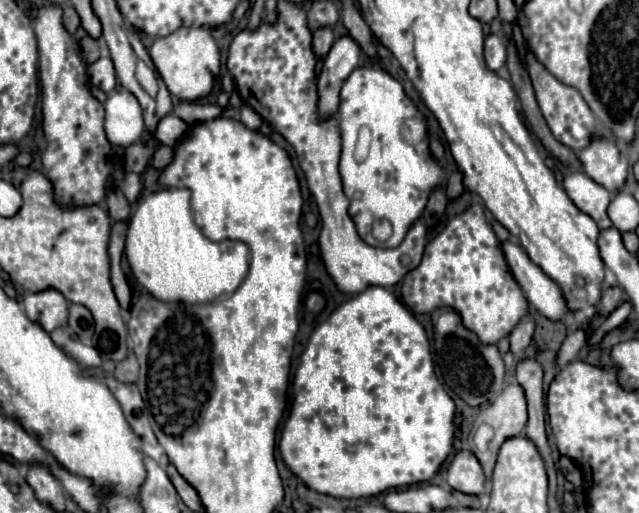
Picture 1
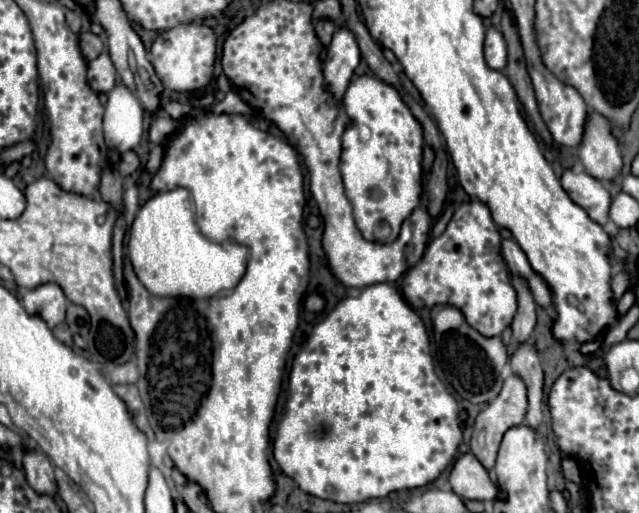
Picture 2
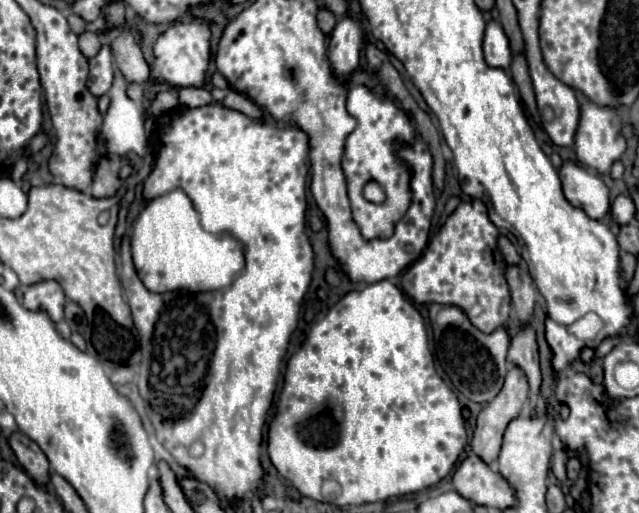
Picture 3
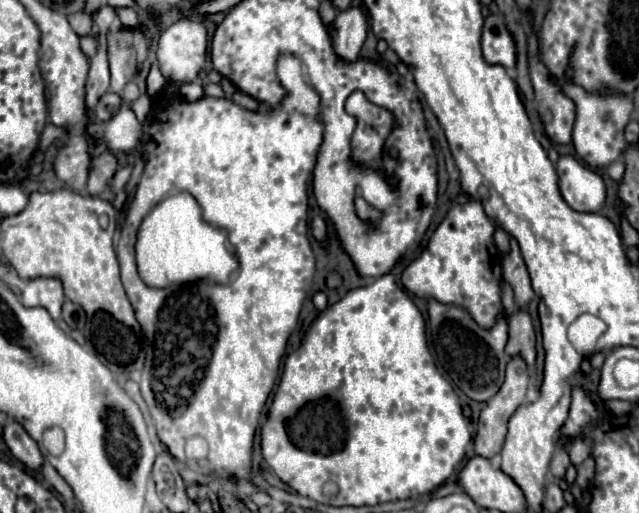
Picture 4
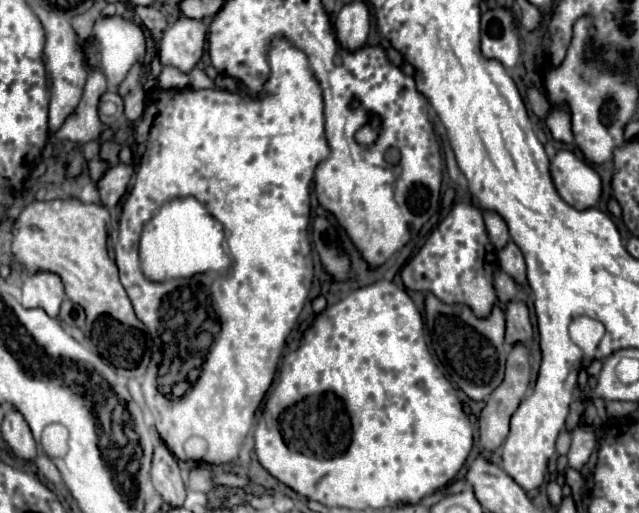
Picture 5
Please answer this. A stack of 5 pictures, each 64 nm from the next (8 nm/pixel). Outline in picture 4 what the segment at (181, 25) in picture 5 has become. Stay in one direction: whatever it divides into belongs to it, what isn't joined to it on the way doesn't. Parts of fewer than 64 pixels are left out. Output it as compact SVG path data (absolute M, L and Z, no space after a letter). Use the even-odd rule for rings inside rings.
M180 18L166 28L158 42L158 66L166 78L194 82L206 62L208 34L202 22Z

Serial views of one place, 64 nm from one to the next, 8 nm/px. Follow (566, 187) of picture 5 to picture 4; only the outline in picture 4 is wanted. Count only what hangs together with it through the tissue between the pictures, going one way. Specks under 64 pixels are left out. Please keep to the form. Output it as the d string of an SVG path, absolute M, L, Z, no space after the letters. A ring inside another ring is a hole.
M560 156L556 162L558 186L566 204L578 212L600 212L606 200L604 180L574 156Z

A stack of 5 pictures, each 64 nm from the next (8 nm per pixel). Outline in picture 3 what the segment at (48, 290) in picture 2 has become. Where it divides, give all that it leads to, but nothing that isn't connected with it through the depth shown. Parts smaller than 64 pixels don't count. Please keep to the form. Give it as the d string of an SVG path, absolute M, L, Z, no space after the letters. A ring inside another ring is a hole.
M42 280L26 288L24 306L28 310L46 310L52 322L64 318L64 292L56 280Z

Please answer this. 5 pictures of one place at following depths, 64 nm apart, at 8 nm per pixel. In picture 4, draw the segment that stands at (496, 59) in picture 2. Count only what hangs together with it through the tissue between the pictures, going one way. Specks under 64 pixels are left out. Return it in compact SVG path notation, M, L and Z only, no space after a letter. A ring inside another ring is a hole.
M490 14L484 20L482 54L490 64L500 64L504 68L516 66L516 44L502 14Z

